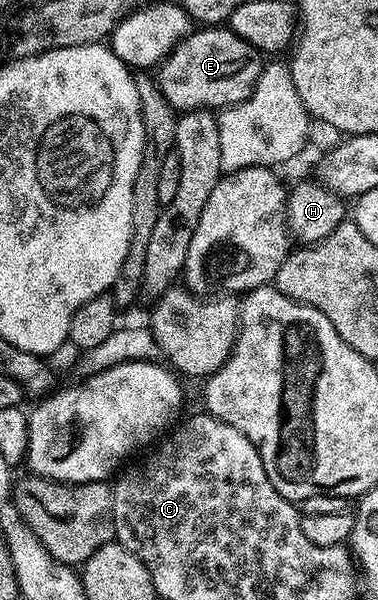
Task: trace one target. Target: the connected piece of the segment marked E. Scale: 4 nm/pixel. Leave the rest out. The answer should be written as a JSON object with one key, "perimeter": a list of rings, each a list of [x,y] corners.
{"perimeter":[[[201,27],[197,30],[198,33],[190,32],[177,41],[168,56],[160,62],[161,70],[155,73],[157,88],[177,111],[214,107],[213,105],[217,105],[216,107],[236,105],[249,95],[258,75],[261,74],[263,65],[262,62],[257,62],[258,52],[244,39],[235,35],[229,27]]]}

